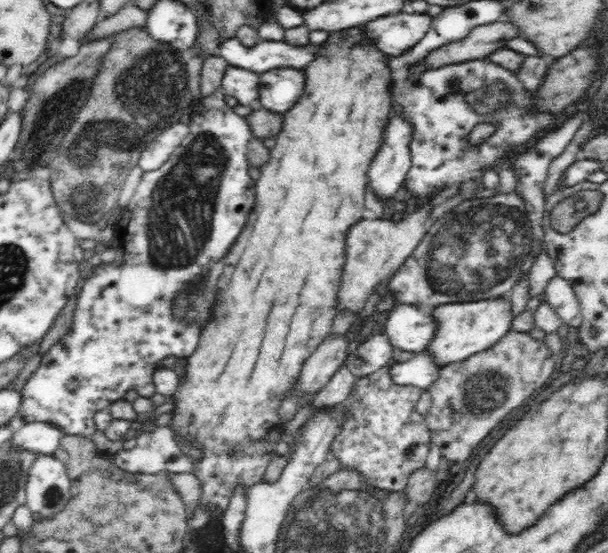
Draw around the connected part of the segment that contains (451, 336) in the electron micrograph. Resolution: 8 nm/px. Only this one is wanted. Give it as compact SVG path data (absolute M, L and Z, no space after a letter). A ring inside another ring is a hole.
M479 299L465 303L446 303L432 307L429 312L438 324L438 332L432 338L431 344L424 348L432 363L440 368L467 359L473 354L488 350L494 346L500 337L510 331L512 316L510 316L510 300Z

